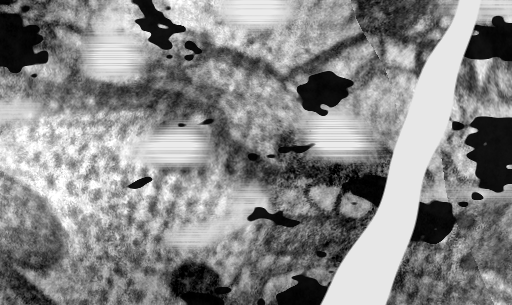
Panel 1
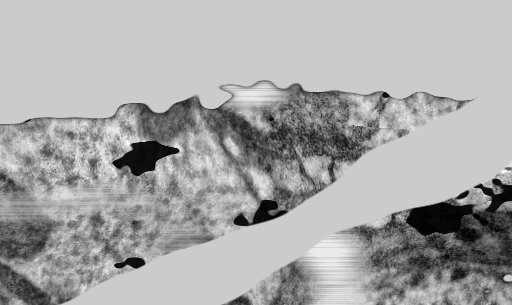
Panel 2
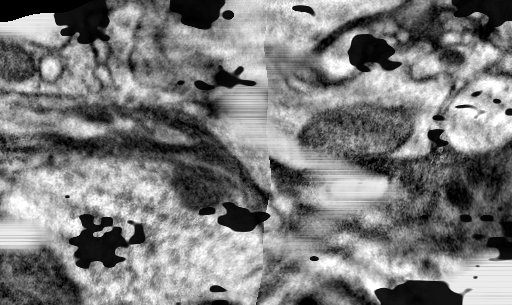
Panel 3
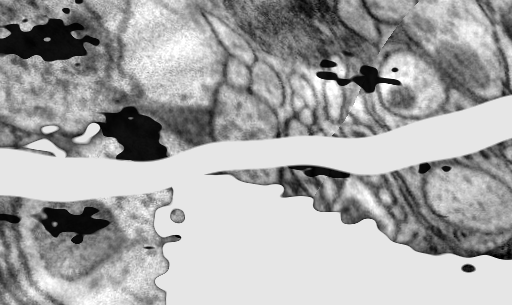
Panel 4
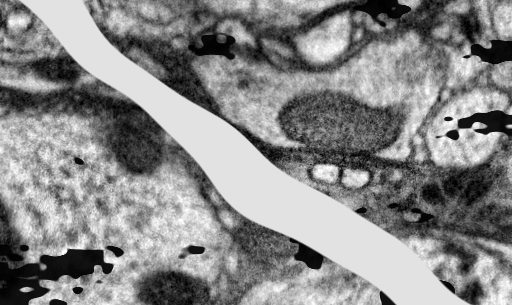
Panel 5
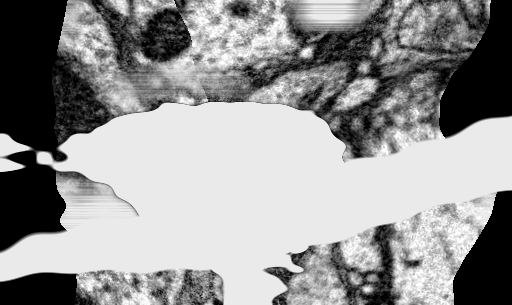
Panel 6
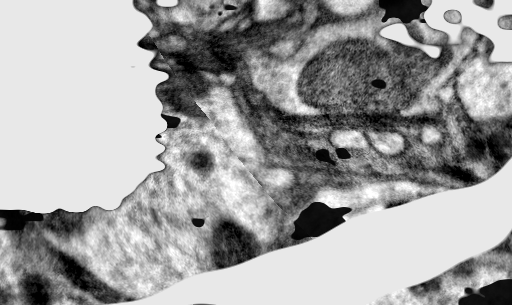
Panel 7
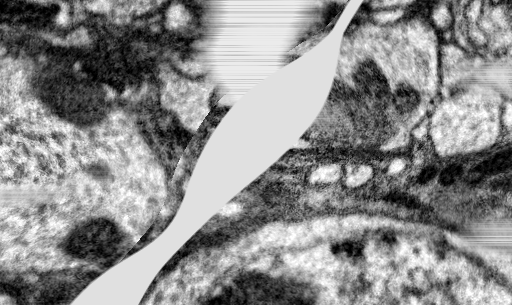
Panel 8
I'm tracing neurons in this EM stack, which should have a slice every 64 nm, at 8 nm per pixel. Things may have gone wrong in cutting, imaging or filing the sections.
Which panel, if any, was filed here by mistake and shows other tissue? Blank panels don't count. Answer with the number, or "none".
4

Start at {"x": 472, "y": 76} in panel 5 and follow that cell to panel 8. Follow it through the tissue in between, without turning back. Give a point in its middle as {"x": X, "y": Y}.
{"x": 457, "y": 64}

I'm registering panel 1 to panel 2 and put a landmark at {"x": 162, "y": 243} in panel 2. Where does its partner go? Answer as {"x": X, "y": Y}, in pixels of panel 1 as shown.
{"x": 163, "y": 269}

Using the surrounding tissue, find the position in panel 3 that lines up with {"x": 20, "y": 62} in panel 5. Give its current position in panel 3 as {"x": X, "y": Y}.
{"x": 59, "y": 107}

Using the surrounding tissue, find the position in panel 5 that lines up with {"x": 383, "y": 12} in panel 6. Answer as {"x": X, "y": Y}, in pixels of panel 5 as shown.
{"x": 147, "y": 44}

